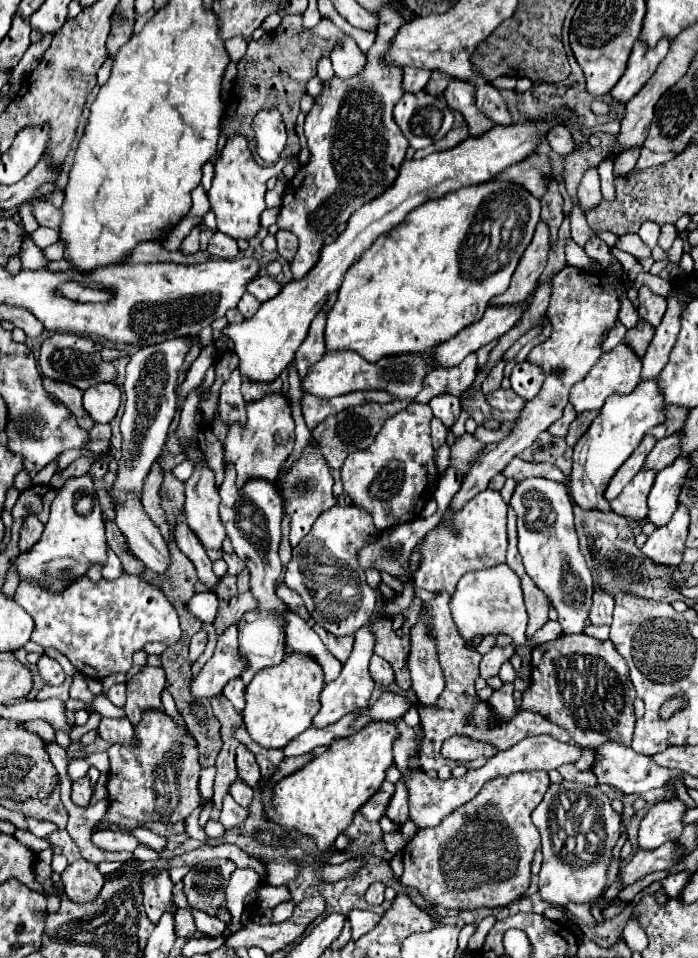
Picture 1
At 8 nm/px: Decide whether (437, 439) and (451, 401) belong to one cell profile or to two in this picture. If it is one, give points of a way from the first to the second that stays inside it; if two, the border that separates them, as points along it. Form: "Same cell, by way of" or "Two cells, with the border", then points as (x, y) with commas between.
Two cells, with the border (433, 417), (436, 417), (438, 420), (441, 420), (441, 423), (444, 424), (444, 426), (446, 426), (447, 429)

